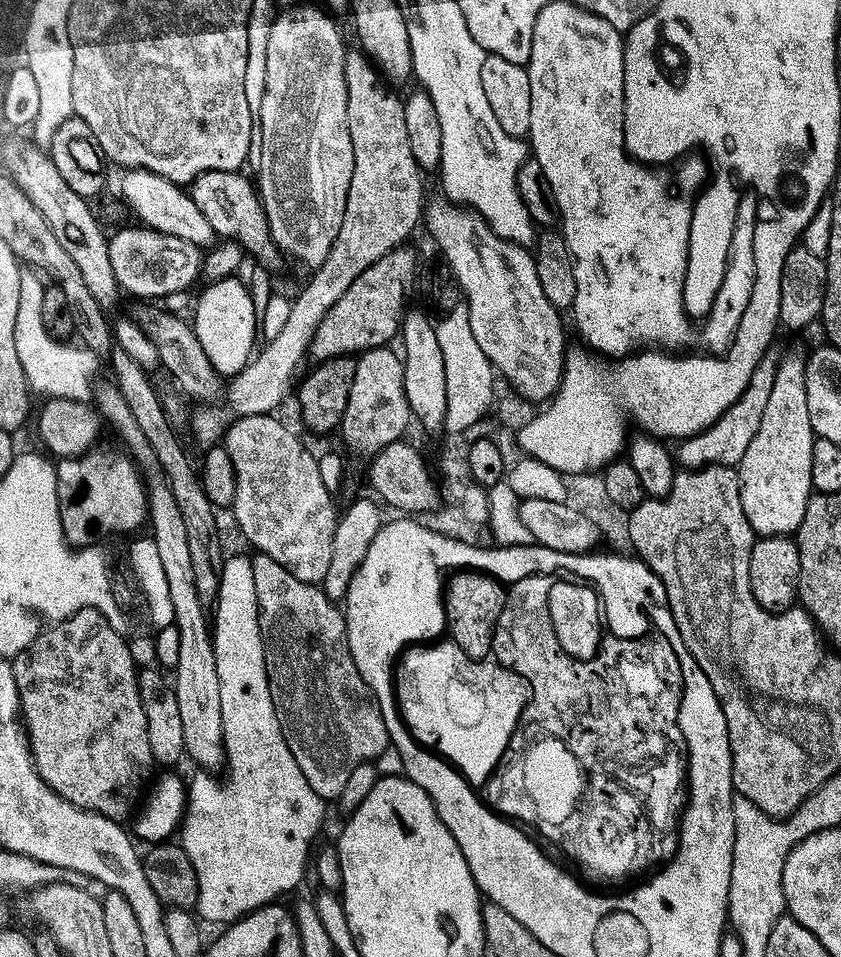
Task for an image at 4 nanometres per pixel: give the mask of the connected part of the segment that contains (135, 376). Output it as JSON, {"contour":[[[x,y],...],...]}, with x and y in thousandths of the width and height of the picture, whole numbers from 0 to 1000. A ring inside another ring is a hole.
{"contour":[[[139,367],[138,377],[133,380],[133,389],[138,392],[136,401],[141,405],[150,423],[155,424],[161,440],[174,454],[174,459],[187,475],[195,498],[200,502],[201,510],[206,513],[207,521],[212,527],[213,536],[216,537],[218,548],[221,549],[222,569],[226,571],[227,590],[231,596],[231,612],[235,617],[235,625],[244,633],[251,632],[257,626],[257,618],[262,614],[262,601],[266,595],[269,576],[262,569],[262,552],[257,549],[258,532],[247,522],[241,507],[237,502],[234,492],[229,489],[219,468],[205,449],[201,436],[193,423],[190,412],[181,408],[176,398],[177,390],[164,378],[155,374],[155,370]]]}

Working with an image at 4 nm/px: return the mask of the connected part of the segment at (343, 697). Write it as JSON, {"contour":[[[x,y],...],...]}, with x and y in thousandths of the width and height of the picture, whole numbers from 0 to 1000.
{"contour":[[[304,579],[298,582],[300,595],[302,596],[302,617],[307,621],[307,654],[310,656],[312,671],[314,672],[314,695],[316,696],[316,708],[319,710],[319,720],[323,737],[328,743],[328,749],[335,763],[335,771],[350,788],[350,796],[354,796],[354,805],[359,805],[359,813],[369,817],[369,825],[378,830],[382,836],[394,838],[398,832],[404,832],[409,828],[409,822],[419,815],[419,810],[432,800],[433,797],[445,796],[457,785],[464,781],[459,754],[454,750],[454,742],[447,732],[447,726],[435,717],[430,704],[426,704],[426,696],[421,696],[421,688],[416,683],[414,674],[414,656],[409,652],[409,641],[386,620],[385,615],[375,609],[357,607],[345,599],[344,596],[332,590],[326,583],[316,580]]]}

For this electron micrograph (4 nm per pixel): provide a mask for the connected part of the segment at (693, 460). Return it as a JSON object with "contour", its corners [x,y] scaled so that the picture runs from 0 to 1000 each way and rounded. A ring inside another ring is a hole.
{"contour":[[[918,370],[908,371],[878,420],[864,426],[859,437],[854,437],[843,447],[828,456],[816,456],[803,465],[801,480],[810,490],[841,489],[843,485],[879,486],[882,474],[887,474],[897,454],[901,454],[901,445],[906,442],[906,433],[911,429],[911,420],[916,416],[916,408],[920,408],[924,379],[924,373],[918,373]]]}

